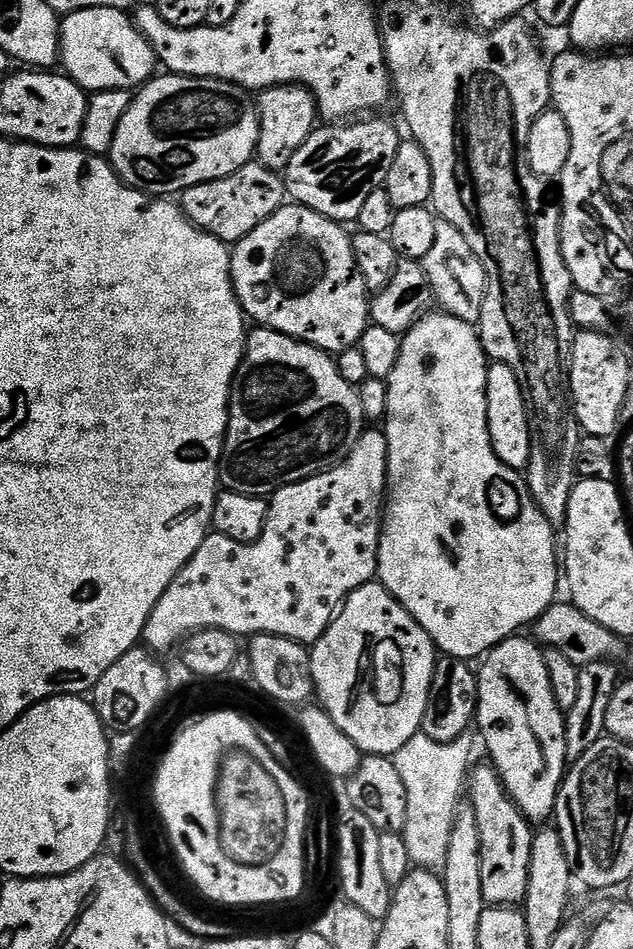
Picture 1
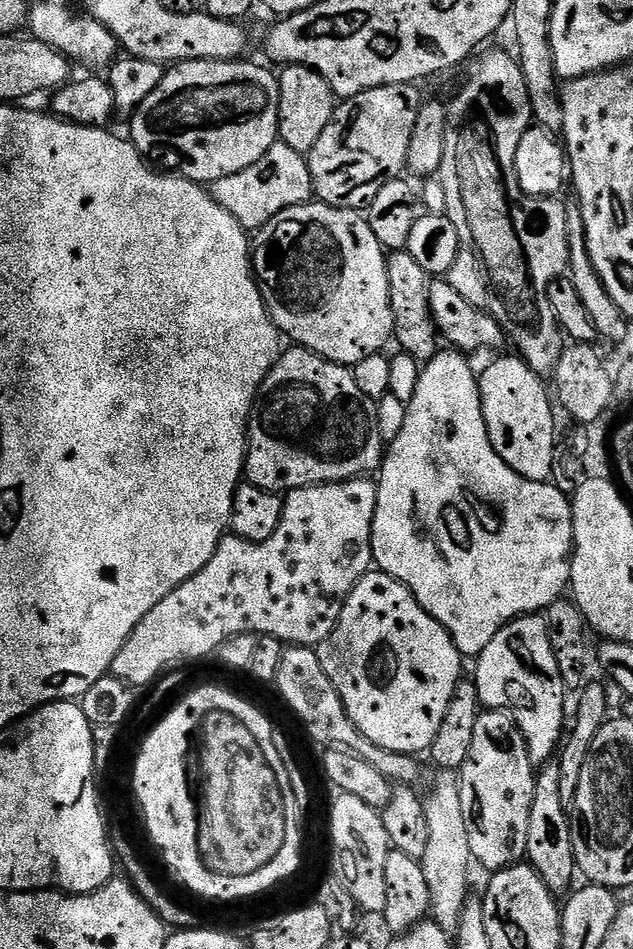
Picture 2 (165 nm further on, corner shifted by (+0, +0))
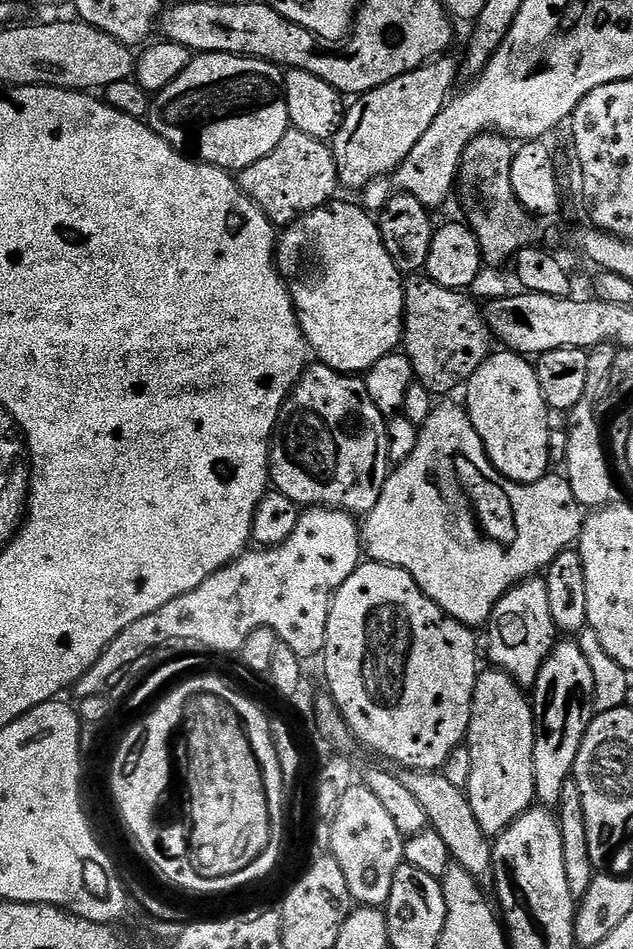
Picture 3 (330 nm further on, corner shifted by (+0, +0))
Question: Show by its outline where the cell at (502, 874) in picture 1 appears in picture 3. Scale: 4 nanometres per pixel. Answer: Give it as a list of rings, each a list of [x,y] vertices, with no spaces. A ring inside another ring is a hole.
[[[489,667],[489,672],[481,671],[476,678],[476,689],[472,695],[472,713],[468,723],[466,747],[470,750],[470,782],[466,789],[470,810],[478,818],[478,826],[490,838],[505,832],[512,823],[537,803],[534,786],[534,738],[536,737],[536,719],[525,689],[516,683],[516,679],[499,668]]]

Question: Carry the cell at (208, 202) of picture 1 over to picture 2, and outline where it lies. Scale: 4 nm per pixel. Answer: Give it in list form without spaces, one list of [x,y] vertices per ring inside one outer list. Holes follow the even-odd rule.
[[[279,142],[270,146],[254,166],[246,166],[246,170],[238,170],[238,174],[216,180],[210,185],[210,191],[218,206],[234,214],[245,230],[258,230],[266,226],[270,218],[282,214],[282,210],[307,204],[314,196],[307,155]]]

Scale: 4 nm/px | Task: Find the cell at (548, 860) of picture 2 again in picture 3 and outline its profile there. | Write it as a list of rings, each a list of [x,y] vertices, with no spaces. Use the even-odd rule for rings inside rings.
[[[561,639],[546,658],[530,692],[532,713],[536,719],[534,786],[537,801],[541,805],[559,805],[562,786],[573,779],[572,771],[578,750],[582,750],[582,738],[586,738],[586,730],[593,716],[597,715],[594,698],[593,671],[590,670],[584,653],[575,639]]]

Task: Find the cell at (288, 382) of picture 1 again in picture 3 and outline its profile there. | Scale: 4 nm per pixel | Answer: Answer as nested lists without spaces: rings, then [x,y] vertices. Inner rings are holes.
[[[319,362],[309,363],[300,375],[299,382],[292,387],[292,393],[286,398],[286,402],[278,414],[276,428],[272,431],[272,449],[268,459],[268,475],[271,487],[277,492],[286,494],[286,498],[290,498],[301,506],[339,508],[342,512],[367,514],[370,510],[374,510],[374,506],[378,506],[378,498],[382,494],[382,486],[388,481],[389,471],[390,461],[386,454],[386,418],[378,410],[378,406],[374,406],[374,402],[370,402],[370,394],[366,394],[363,379],[346,372],[335,372],[333,368],[328,368]]]

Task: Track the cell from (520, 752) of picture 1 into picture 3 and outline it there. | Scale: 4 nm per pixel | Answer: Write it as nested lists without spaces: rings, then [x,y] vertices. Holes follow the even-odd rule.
[[[543,579],[523,580],[515,588],[511,588],[497,602],[495,610],[492,611],[492,619],[486,625],[486,631],[488,631],[488,656],[492,659],[491,663],[501,672],[510,673],[521,688],[531,689],[535,685],[546,658],[552,653],[554,641],[558,636],[556,623],[554,623],[550,614],[550,594],[546,594]]]

